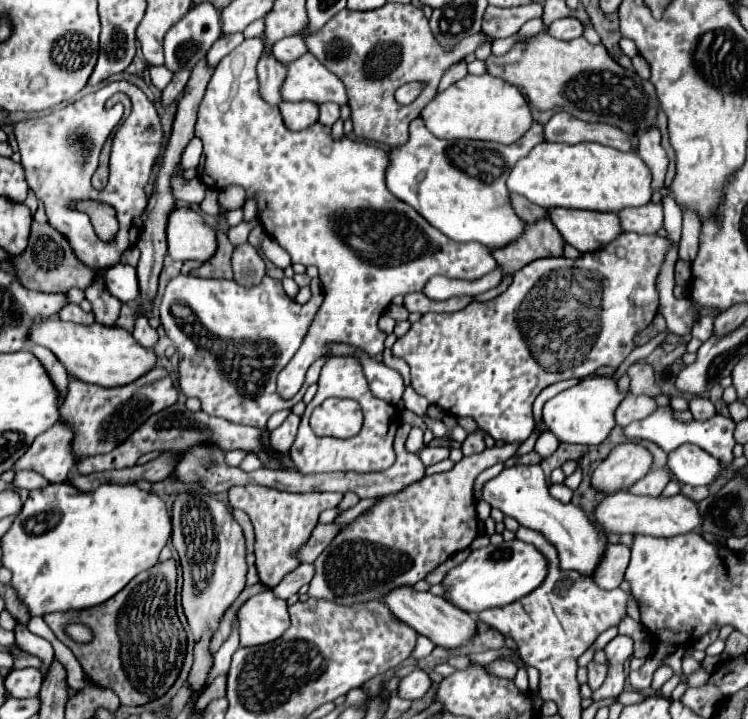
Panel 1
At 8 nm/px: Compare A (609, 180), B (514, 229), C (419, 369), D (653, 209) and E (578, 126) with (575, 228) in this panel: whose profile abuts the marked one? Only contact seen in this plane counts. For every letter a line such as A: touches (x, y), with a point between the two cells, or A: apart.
A: touches (582, 209)
B: apart
C: touches (604, 246)
D: touches (620, 222)
E: apart

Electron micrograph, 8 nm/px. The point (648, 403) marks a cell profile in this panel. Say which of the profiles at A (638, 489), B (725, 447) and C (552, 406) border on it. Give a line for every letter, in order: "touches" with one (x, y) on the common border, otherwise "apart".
A: apart
B: touches (640, 419)
C: touches (615, 409)

